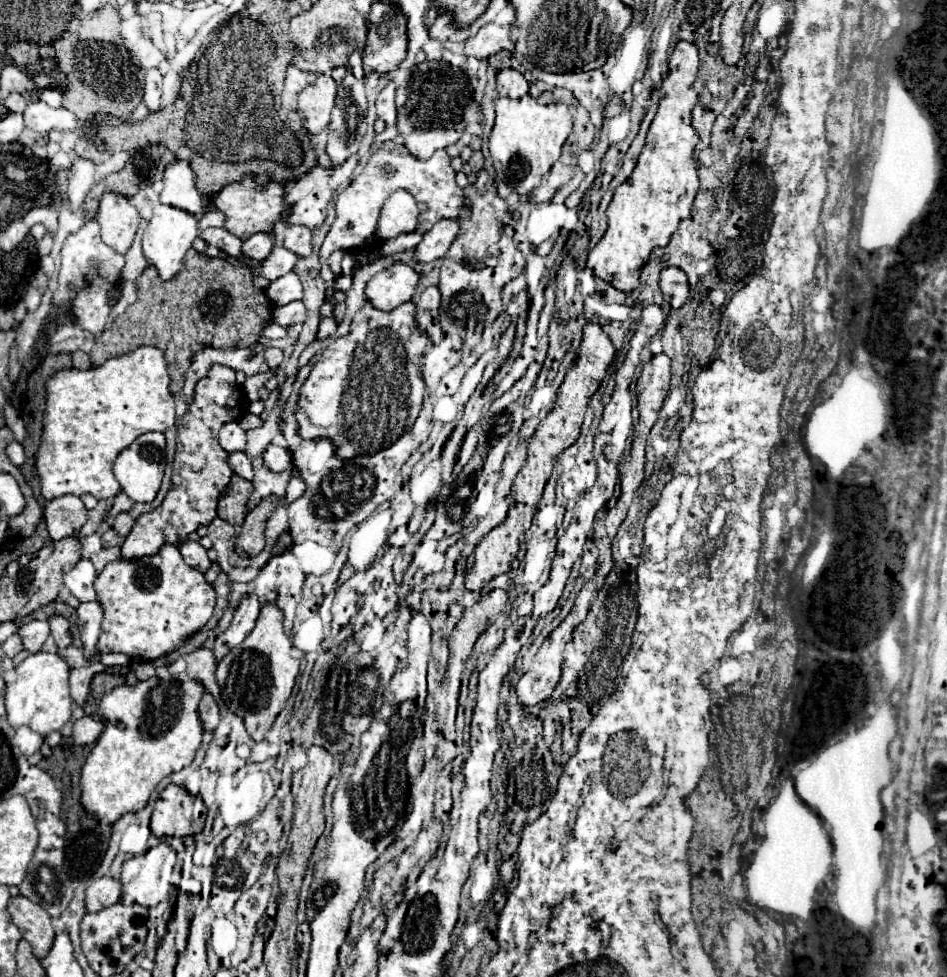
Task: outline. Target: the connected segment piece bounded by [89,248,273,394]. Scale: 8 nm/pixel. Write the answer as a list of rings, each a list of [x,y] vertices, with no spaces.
[[[189,248],[183,260],[183,270],[173,280],[161,280],[155,268],[149,266],[137,280],[137,304],[117,316],[113,326],[95,340],[95,346],[89,352],[91,364],[99,366],[111,356],[123,356],[123,352],[133,352],[143,344],[151,344],[165,354],[171,378],[169,390],[171,394],[179,394],[191,356],[199,348],[253,346],[261,338],[263,328],[273,320],[273,304],[269,302],[265,290],[253,286],[249,266],[233,266],[227,258],[227,252],[211,258],[195,248]]]

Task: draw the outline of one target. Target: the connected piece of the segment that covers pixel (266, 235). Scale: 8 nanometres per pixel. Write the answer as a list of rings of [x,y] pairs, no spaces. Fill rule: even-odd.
[[[261,232],[253,234],[249,240],[243,242],[243,254],[253,260],[265,260],[271,256],[271,250],[275,248],[275,234],[273,232]]]

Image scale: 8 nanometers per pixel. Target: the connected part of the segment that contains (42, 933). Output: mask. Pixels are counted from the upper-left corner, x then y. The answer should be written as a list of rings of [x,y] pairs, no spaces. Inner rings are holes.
[[[17,896],[9,900],[9,914],[21,936],[33,946],[33,954],[37,958],[45,958],[55,938],[55,930],[47,910],[25,896]]]

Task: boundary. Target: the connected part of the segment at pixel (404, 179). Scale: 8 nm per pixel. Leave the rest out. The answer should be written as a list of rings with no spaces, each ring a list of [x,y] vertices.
[[[383,142],[367,162],[365,170],[345,188],[335,202],[337,218],[321,246],[319,260],[321,260],[321,276],[327,282],[327,286],[333,284],[333,272],[327,264],[327,258],[335,250],[347,250],[353,252],[357,250],[363,242],[367,242],[377,226],[377,218],[381,212],[381,206],[385,200],[395,192],[395,190],[407,190],[415,200],[421,210],[419,214],[419,226],[417,232],[427,232],[431,226],[441,220],[441,218],[457,218],[459,208],[463,206],[463,190],[455,182],[455,170],[451,168],[451,158],[445,150],[437,150],[431,158],[419,160],[407,152],[403,144],[397,142]]]

